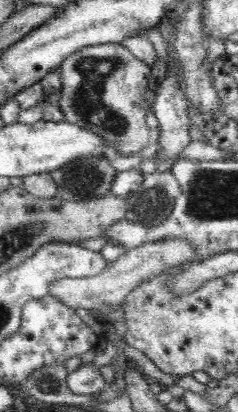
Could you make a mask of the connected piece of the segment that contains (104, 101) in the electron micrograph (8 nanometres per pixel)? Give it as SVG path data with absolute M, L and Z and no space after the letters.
M121 43L94 44L80 48L60 64L61 97L59 107L64 114L64 120L70 124L77 124L99 136L108 144L112 144L114 153L121 156L131 156L141 152L149 146L149 126L147 126L143 107L140 105L142 96L148 90L148 78L151 67L136 58L133 53Z

